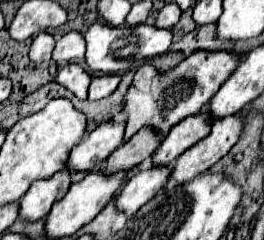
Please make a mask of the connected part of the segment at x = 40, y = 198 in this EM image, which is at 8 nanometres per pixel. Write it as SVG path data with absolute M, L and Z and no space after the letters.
M67 169L47 179L35 181L19 201L19 207L21 207L19 217L23 217L25 221L37 221L45 217L51 211L51 207L65 197L69 187L71 187L71 173Z

